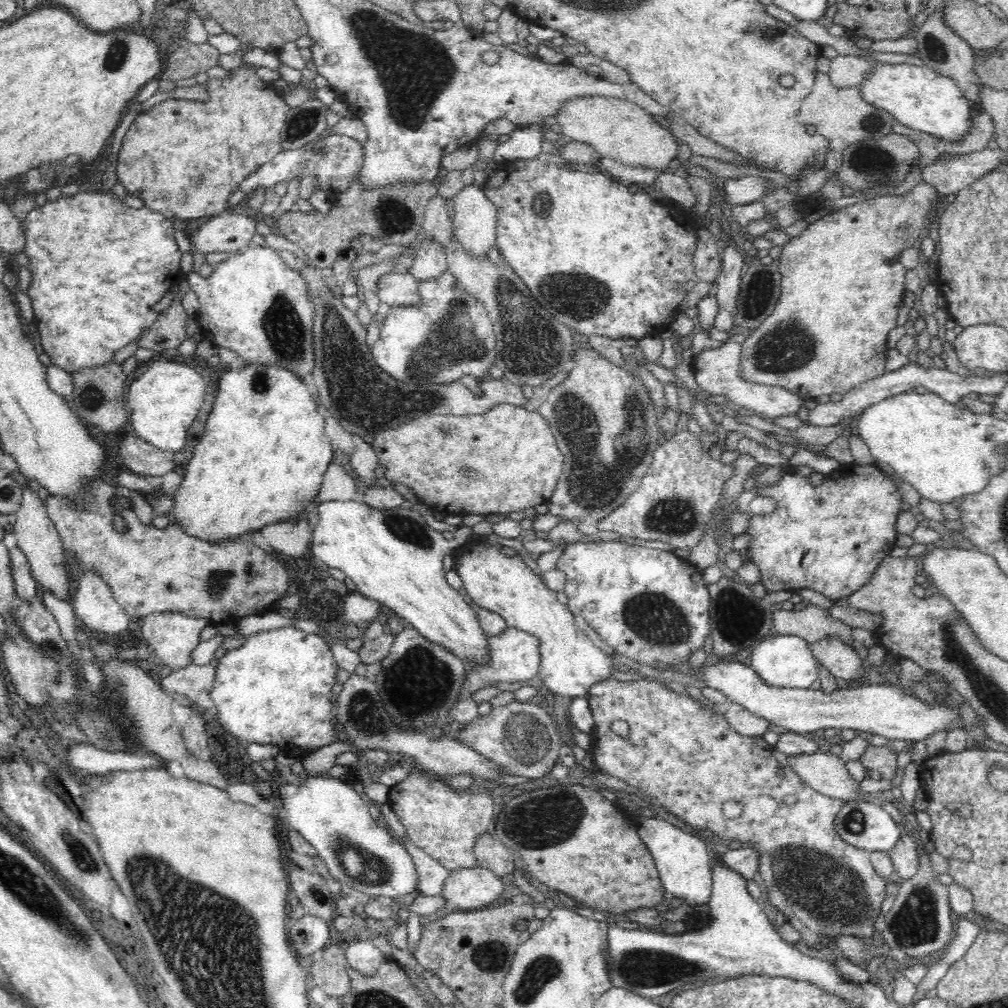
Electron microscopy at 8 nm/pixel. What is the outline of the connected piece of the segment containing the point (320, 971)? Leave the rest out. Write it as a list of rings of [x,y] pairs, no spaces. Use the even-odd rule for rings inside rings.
[[[340,941],[322,950],[322,958],[314,959],[310,968],[311,985],[319,987],[327,995],[344,997],[351,988],[347,974],[349,966],[345,958],[346,941]]]

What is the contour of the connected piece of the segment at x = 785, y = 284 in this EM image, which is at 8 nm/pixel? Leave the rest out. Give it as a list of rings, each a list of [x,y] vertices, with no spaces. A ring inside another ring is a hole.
[[[923,180],[917,181],[914,188],[911,188],[903,195],[883,195],[865,197],[862,195],[862,201],[842,207],[837,211],[829,212],[825,217],[822,217],[810,223],[806,229],[798,237],[791,238],[788,244],[783,246],[779,257],[779,271],[782,275],[781,295],[778,302],[766,320],[758,328],[747,336],[747,339],[741,344],[741,355],[739,364],[739,373],[742,379],[756,384],[765,384],[766,386],[780,386],[796,393],[799,397],[805,400],[816,399],[824,394],[845,393],[857,387],[859,384],[872,380],[873,377],[882,376],[886,369],[886,358],[888,352],[888,334],[892,328],[896,328],[898,324],[898,310],[903,306],[904,294],[906,290],[906,268],[901,264],[900,252],[904,248],[916,246],[916,242],[920,240],[920,230],[924,228],[925,222],[928,220],[931,208],[937,198],[937,192],[934,186],[929,185]]]

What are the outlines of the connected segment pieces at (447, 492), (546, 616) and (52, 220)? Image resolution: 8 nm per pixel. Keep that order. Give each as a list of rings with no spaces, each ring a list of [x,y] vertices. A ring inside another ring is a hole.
[[[498,404],[492,406],[488,412],[484,414],[468,414],[468,416],[454,416],[452,414],[446,415],[422,415],[416,417],[414,420],[406,421],[405,423],[398,424],[396,427],[389,428],[388,430],[379,432],[373,438],[371,443],[375,453],[377,454],[379,464],[386,466],[385,477],[397,484],[400,482],[408,487],[417,499],[428,507],[431,511],[440,514],[460,514],[460,515],[495,515],[503,514],[508,515],[511,512],[524,511],[528,508],[535,508],[535,506],[542,505],[550,501],[556,489],[558,480],[562,475],[562,463],[564,456],[554,440],[553,432],[547,425],[546,419],[542,418],[537,411],[530,412],[523,406],[514,406],[513,404]]]
[[[469,540],[460,549],[453,552],[456,558],[454,570],[459,574],[463,582],[463,593],[468,601],[474,601],[480,608],[494,612],[505,620],[507,626],[526,631],[540,639],[540,668],[538,676],[554,695],[586,697],[590,686],[596,682],[610,680],[612,672],[616,670],[616,664],[612,656],[604,653],[596,647],[588,637],[575,624],[574,615],[570,613],[567,605],[561,604],[556,599],[556,592],[552,592],[526,565],[520,556],[508,557],[502,554],[501,549],[487,546],[480,540]]]
[[[86,190],[69,197],[59,196],[56,200],[48,200],[43,206],[36,207],[28,212],[26,220],[21,222],[26,239],[22,252],[29,258],[27,268],[32,274],[32,283],[27,294],[32,302],[33,320],[40,334],[40,342],[44,352],[50,356],[52,365],[56,365],[70,373],[79,371],[81,368],[102,366],[112,361],[117,350],[130,344],[158,318],[160,311],[154,310],[153,306],[184,278],[184,273],[180,269],[180,257],[183,253],[178,249],[178,245],[174,241],[175,229],[172,224],[173,222],[164,215],[145,206],[139,209],[128,207],[125,202],[120,199],[116,200],[116,196],[108,191]]]

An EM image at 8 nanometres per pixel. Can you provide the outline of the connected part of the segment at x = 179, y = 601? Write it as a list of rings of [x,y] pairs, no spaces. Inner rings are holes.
[[[96,482],[90,486],[90,493],[85,489],[76,499],[48,496],[46,508],[48,517],[60,533],[64,551],[69,555],[68,574],[73,583],[82,573],[94,571],[110,585],[114,599],[130,618],[178,612],[184,616],[206,619],[211,625],[224,623],[236,628],[241,618],[266,613],[277,600],[285,596],[290,586],[288,568],[272,554],[254,545],[248,535],[241,536],[240,539],[226,539],[225,544],[212,544],[186,534],[178,523],[173,522],[165,528],[146,526],[140,523],[132,509],[124,508],[122,512],[117,512],[113,508],[116,496],[116,490],[112,486]],[[116,515],[120,515],[128,523],[126,531],[118,532],[114,529],[113,518]]]

